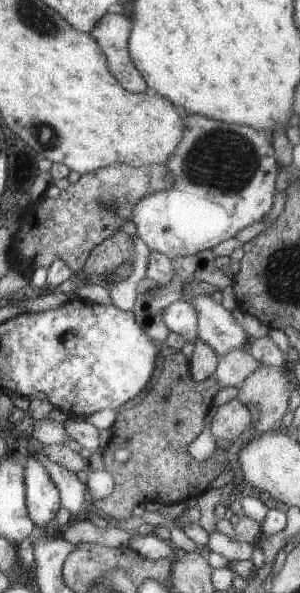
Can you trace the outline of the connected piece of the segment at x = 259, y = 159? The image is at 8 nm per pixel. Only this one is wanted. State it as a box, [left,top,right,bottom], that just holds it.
[134,112,277,261]

